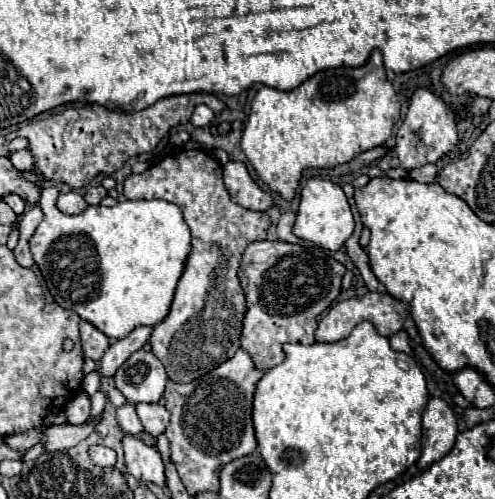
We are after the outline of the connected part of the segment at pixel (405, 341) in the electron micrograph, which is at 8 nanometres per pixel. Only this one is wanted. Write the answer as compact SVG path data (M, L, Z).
M401 330L401 332L393 334L393 336L389 338L389 342L391 342L391 348L393 348L393 350L405 352L405 354L409 354L409 352L411 352L411 346L409 346L409 336L407 336L407 332L405 332L405 330Z

